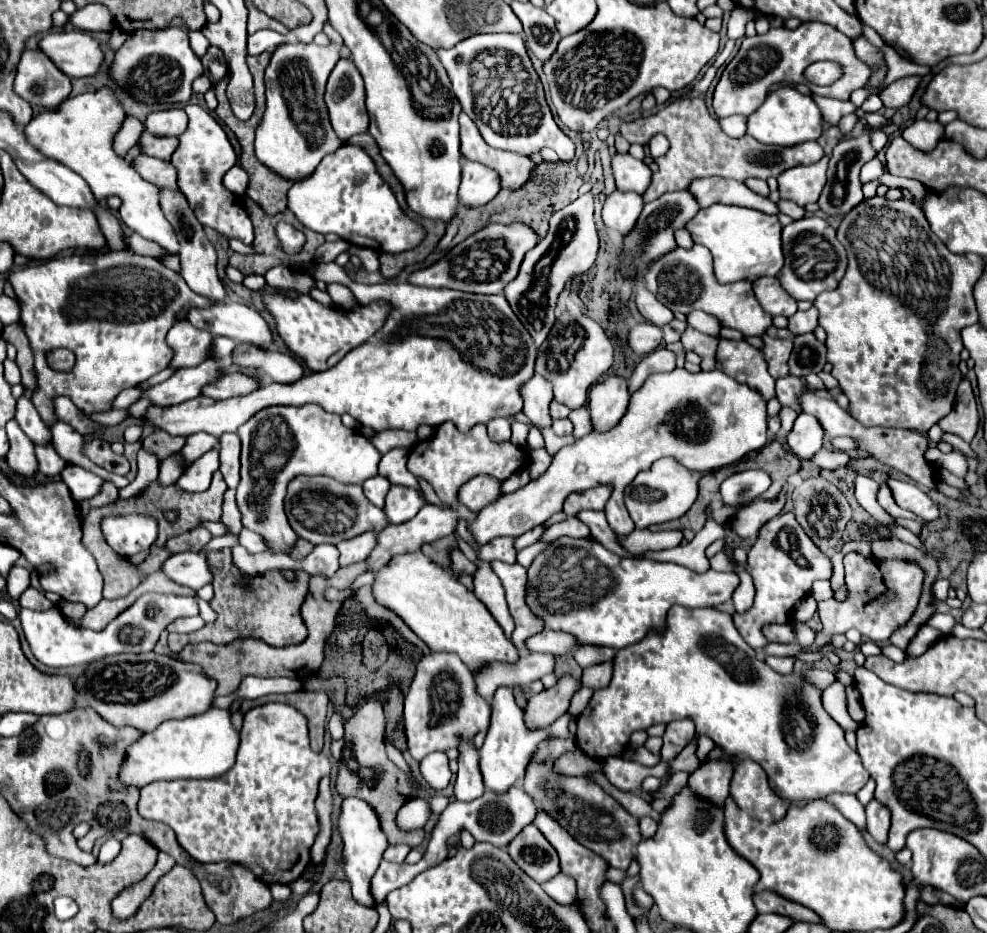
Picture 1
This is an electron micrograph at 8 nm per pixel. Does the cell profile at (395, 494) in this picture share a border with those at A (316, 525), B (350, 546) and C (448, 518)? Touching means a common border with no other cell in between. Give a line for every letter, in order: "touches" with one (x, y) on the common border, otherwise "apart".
A: touches (386, 516)
B: apart
C: touches (410, 518)

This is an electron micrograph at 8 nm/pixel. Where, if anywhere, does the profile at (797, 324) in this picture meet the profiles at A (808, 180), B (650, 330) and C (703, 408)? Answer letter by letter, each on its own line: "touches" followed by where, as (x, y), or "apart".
A: apart
B: apart
C: apart

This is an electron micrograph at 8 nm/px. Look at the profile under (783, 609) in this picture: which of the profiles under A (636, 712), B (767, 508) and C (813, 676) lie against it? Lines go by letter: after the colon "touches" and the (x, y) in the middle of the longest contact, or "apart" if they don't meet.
A: touches (741, 635)
B: touches (763, 524)
C: apart

